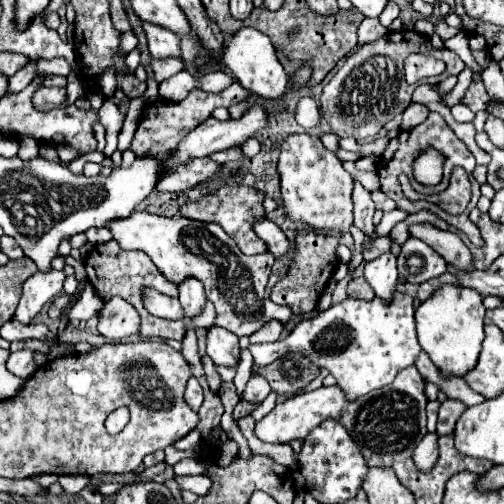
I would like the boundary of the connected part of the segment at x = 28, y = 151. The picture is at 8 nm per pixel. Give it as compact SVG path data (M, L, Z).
M26 136L24 140L20 140L20 149L18 155L23 160L29 160L39 155L40 144L36 144L36 140L32 140L32 136Z

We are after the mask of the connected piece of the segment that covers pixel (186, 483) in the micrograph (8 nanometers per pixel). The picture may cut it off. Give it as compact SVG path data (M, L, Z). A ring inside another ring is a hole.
M176 476L176 482L180 484L182 490L190 490L198 496L206 496L212 488L212 482L208 476Z

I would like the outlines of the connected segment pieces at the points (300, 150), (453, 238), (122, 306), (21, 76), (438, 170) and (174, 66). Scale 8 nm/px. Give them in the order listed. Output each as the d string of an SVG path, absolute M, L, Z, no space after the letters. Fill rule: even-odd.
M292 134L288 136L280 146L280 162L278 172L282 174L282 198L286 214L302 222L314 230L336 230L336 232L348 232L352 226L352 176L342 168L342 162L320 142L320 138L308 136L308 134Z
M428 224L412 226L410 234L428 242L446 260L446 264L460 268L460 270L474 270L472 268L472 252L462 244L458 234L444 232L434 226L428 226Z
M120 296L104 302L104 308L98 314L98 332L110 340L122 340L134 336L140 330L140 316L132 304Z
M32 60L26 68L22 68L20 72L16 72L14 76L8 78L8 90L6 94L16 94L16 92L22 92L34 78L34 70L36 70L36 62Z
M428 148L426 152L420 154L420 158L414 160L412 178L418 184L434 186L442 180L442 168L444 168L444 156L440 156L434 148Z
M168 58L168 60L152 60L154 78L158 82L162 82L162 80L174 76L174 74L178 74L182 68L184 68L184 64L180 64L180 60L172 60L172 58Z

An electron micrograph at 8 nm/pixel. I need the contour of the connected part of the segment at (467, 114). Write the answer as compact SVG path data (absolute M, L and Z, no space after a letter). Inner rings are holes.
M456 104L456 106L452 106L452 116L454 116L458 122L472 122L476 114L474 114L470 108L466 108L464 104Z

